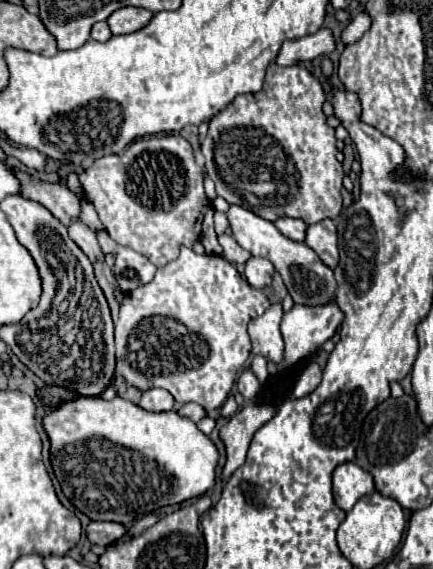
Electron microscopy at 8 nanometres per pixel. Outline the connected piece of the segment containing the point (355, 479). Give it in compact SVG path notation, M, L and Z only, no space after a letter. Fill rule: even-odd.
M347 461L335 467L333 497L343 511L351 511L355 501L359 501L359 497L373 491L375 491L375 483L371 481L371 475L359 469L359 465L355 465L353 461Z

